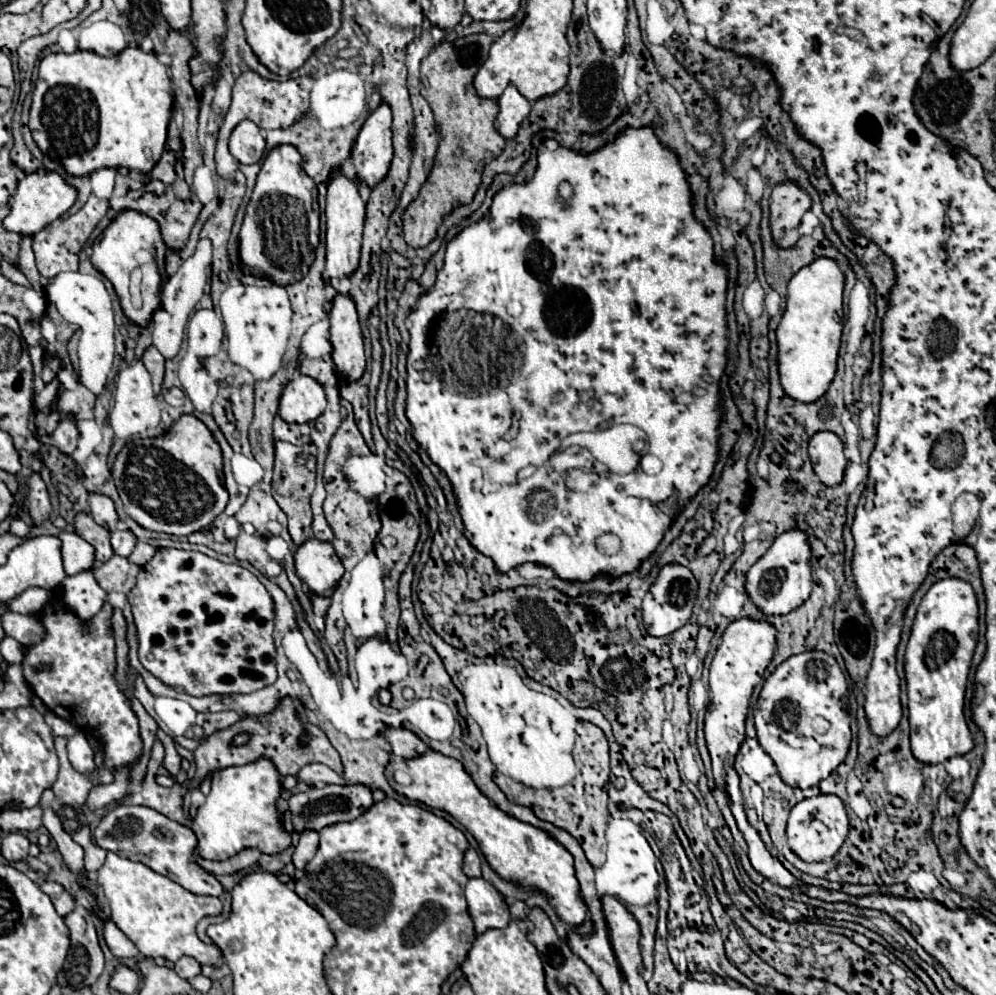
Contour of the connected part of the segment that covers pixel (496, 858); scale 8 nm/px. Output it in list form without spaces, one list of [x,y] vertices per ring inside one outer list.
[[[431,749],[415,759],[391,761],[385,775],[397,793],[453,815],[477,839],[481,853],[501,879],[515,883],[521,889],[545,895],[561,921],[573,927],[585,921],[587,905],[581,897],[579,881],[575,877],[573,855],[549,833],[515,819],[497,805],[491,805],[489,797],[475,787],[473,779],[465,773],[457,759]]]

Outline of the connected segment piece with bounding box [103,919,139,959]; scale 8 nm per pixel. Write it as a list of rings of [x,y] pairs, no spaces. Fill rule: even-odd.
[[[103,919],[103,939],[117,959],[135,959],[139,955],[133,941],[113,923],[113,919]]]

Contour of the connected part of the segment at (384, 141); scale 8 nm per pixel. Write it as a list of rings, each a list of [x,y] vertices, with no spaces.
[[[379,103],[379,107],[363,123],[351,157],[359,185],[373,189],[389,173],[393,159],[391,109],[385,103]]]

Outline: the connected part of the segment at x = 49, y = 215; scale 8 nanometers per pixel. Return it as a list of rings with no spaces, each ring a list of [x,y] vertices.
[[[51,171],[29,173],[17,185],[17,191],[13,195],[13,201],[11,201],[11,213],[3,219],[3,227],[7,231],[21,233],[23,237],[25,235],[33,237],[41,229],[45,229],[49,223],[59,219],[75,203],[75,197],[77,197],[77,191],[73,187],[69,187],[61,179],[59,173],[51,173]]]

